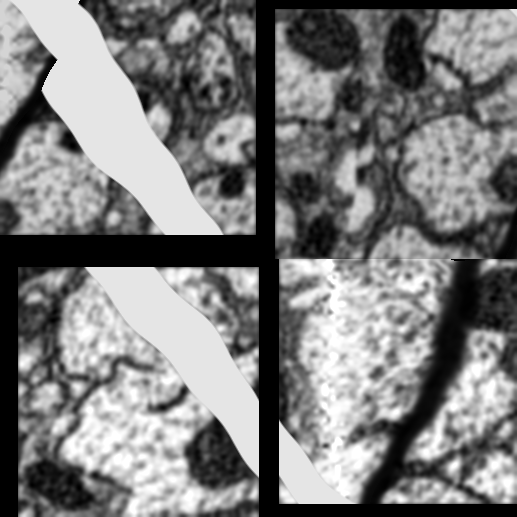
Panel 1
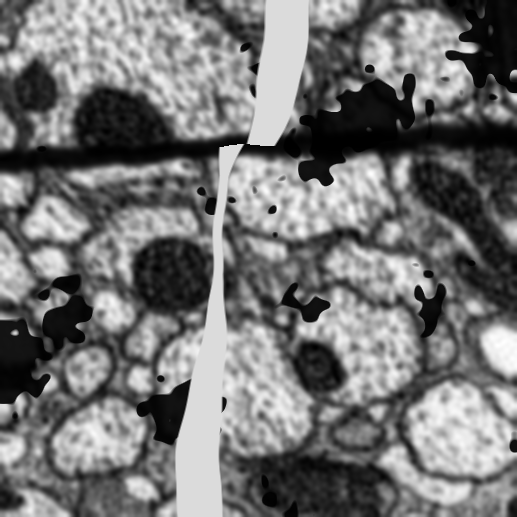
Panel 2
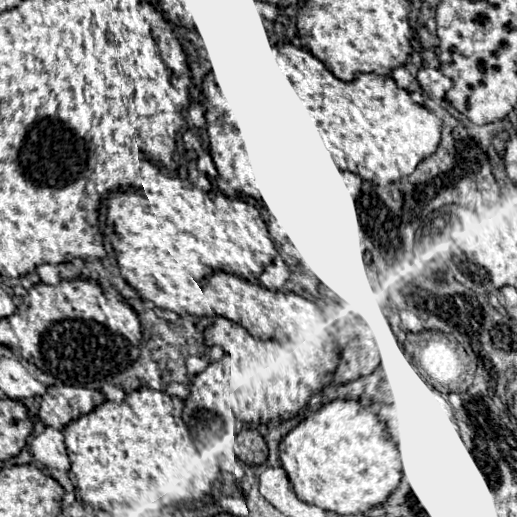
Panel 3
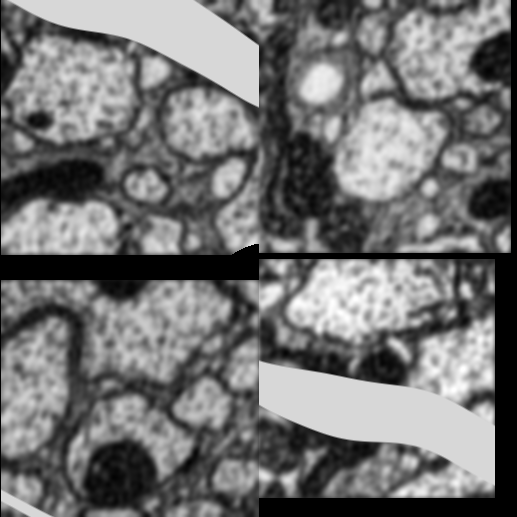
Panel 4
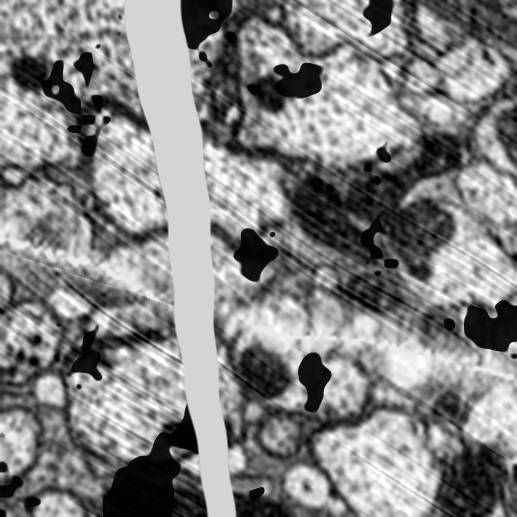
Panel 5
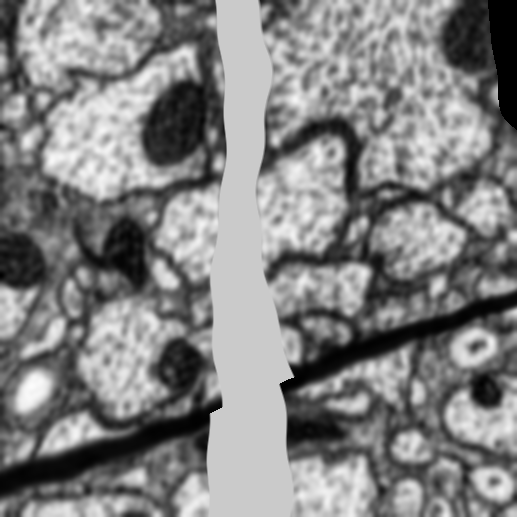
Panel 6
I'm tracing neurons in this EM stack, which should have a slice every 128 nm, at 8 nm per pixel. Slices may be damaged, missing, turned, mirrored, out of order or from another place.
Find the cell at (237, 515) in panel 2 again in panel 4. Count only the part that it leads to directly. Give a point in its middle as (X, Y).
(146, 186)

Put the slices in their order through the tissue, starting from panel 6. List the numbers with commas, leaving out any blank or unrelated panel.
6, 1, 5, 4, 3, 2

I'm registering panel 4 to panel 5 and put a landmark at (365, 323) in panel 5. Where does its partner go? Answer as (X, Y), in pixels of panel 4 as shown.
(333, 37)

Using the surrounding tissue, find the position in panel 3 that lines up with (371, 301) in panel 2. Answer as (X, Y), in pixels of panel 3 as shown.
(259, 336)

